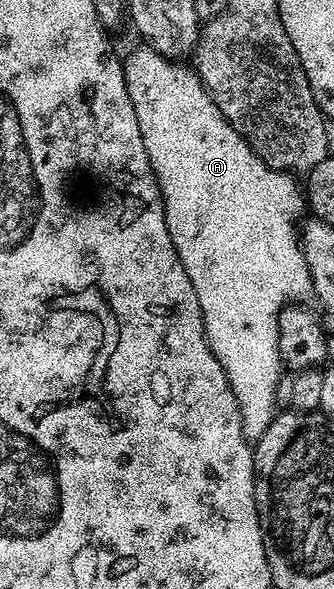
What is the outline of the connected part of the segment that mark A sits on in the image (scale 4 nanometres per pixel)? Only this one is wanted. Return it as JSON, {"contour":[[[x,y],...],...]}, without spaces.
{"contour":[[[146,44],[140,45],[140,47],[140,50],[133,51],[128,58],[125,58],[123,75],[125,84],[129,88],[129,100],[133,100],[133,112],[137,112],[137,124],[141,128],[141,136],[145,140],[145,152],[149,152],[151,167],[163,193],[163,207],[169,236],[173,240],[173,248],[177,248],[177,256],[181,260],[185,272],[189,272],[189,280],[193,280],[193,292],[197,292],[197,304],[201,304],[201,316],[209,348],[221,364],[221,368],[233,388],[233,396],[237,396],[237,408],[241,412],[243,435],[249,440],[258,440],[265,432],[265,428],[269,428],[271,419],[277,413],[275,393],[279,390],[279,373],[284,373],[285,370],[279,357],[279,345],[277,344],[279,311],[288,304],[302,303],[303,297],[312,293],[311,273],[303,255],[301,234],[297,229],[297,223],[300,221],[299,213],[305,210],[305,194],[300,183],[298,186],[295,183],[298,181],[288,171],[274,170],[262,158],[255,155],[255,149],[236,132],[233,124],[229,124],[229,120],[221,112],[221,108],[217,108],[217,104],[211,99],[211,93],[203,87],[203,81],[199,79],[199,75],[195,73],[194,69],[187,67],[186,70],[182,66],[184,64],[182,61],[166,58]]]}

